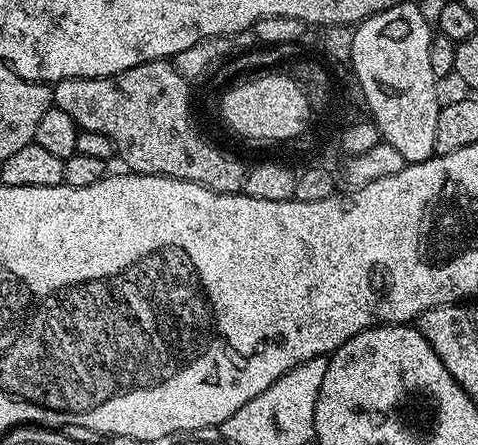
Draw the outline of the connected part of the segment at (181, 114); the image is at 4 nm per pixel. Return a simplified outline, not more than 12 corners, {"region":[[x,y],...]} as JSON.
{"region":[[171,60],[55,82],[131,172],[241,192],[238,158],[192,122]]}

